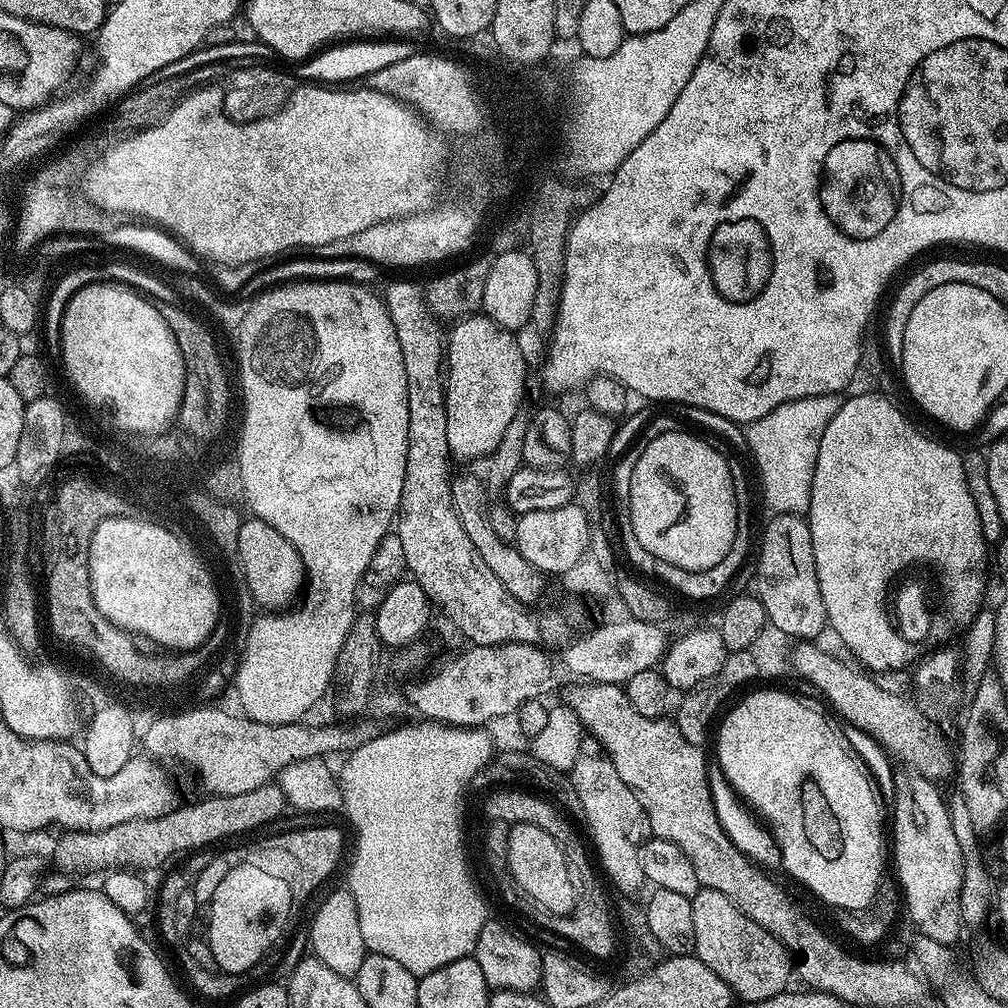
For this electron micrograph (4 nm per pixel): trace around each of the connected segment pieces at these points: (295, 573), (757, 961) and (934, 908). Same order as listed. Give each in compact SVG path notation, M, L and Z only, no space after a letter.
M255 518L243 521L238 530L237 558L240 560L241 571L246 583L249 584L249 594L262 608L271 604L281 604L284 600L297 599L305 587L306 571L298 550L274 526Z
M701 888L691 901L696 939L694 954L706 962L735 995L737 992L745 1002L765 1000L789 987L788 979L794 976L794 961L778 938L742 914L735 902L718 890Z
M919 774L895 777L896 821L890 824L890 844L896 847L896 872L906 912L916 923L916 932L938 942L952 944L960 936L962 923L959 894L962 893L963 858L951 828L949 805L933 781Z

